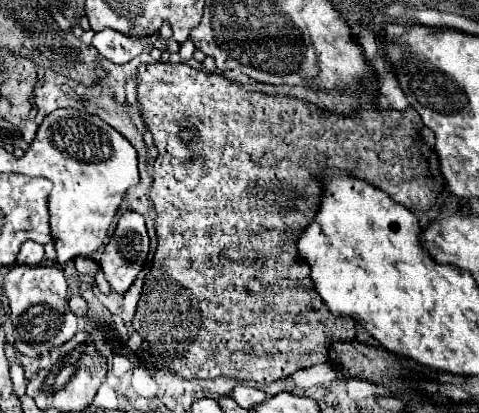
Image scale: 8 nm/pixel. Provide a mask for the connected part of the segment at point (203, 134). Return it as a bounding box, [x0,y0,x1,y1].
[134,64,446,382]

